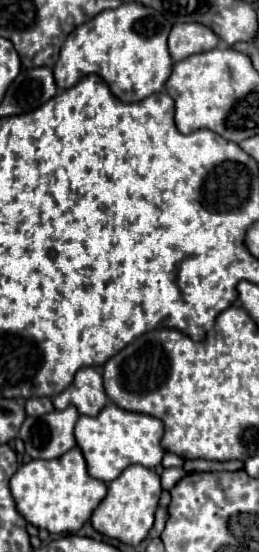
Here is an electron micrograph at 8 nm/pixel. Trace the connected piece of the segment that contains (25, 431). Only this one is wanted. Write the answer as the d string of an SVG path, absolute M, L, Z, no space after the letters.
M73 406L45 416L27 416L19 430L27 454L31 458L59 458L71 450L77 444L73 434L77 418L79 414Z

